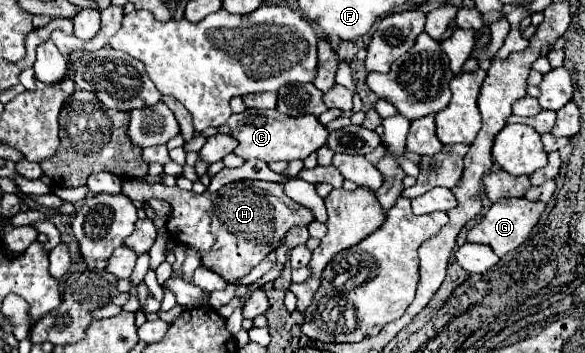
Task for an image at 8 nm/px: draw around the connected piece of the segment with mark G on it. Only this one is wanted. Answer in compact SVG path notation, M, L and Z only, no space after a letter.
M508 198L508 200L498 200L492 204L492 208L486 212L486 216L468 232L470 242L486 244L490 246L500 258L506 256L508 252L516 250L532 232L532 228L538 224L546 204L544 202L530 202L526 198Z

